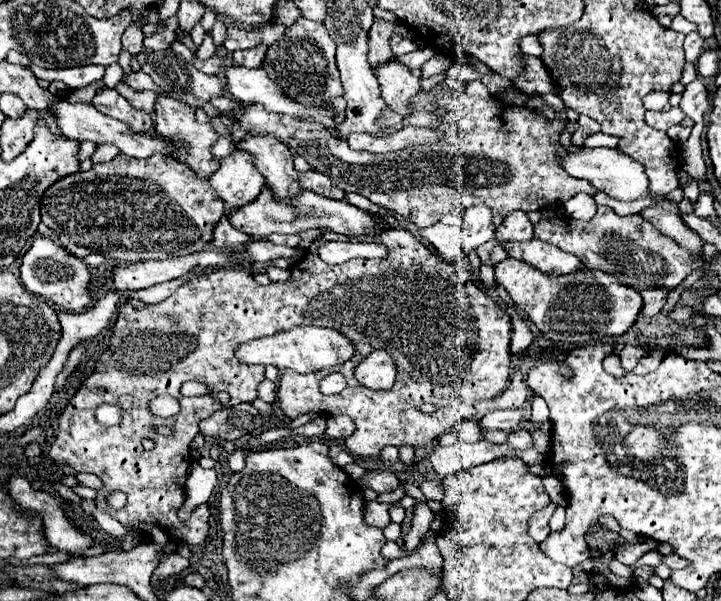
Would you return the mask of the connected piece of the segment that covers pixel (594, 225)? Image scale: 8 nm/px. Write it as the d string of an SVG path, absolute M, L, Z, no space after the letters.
M599 206L597 214L589 222L565 216L555 220L541 218L535 224L535 238L581 258L587 268L615 274L617 278L621 278L621 284L631 286L635 290L673 288L689 272L703 266L703 260L691 260L687 252L679 248L679 244L675 244L667 236L661 236L661 232L655 232L655 228L651 228L651 224L647 224L639 214L619 216L609 206Z

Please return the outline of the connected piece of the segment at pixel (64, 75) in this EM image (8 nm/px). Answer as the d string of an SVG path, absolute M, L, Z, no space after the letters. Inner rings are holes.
M31 64L31 70L37 78L49 80L49 82L65 82L69 88L79 88L79 86L87 86L95 80L101 80L105 76L105 68L97 66L97 64L89 64L89 66L75 66L75 68L59 68L59 70L43 70Z

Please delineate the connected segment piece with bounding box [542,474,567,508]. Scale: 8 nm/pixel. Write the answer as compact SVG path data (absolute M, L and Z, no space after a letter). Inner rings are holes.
M553 474L543 477L542 482L551 501L566 508L567 500L561 482Z

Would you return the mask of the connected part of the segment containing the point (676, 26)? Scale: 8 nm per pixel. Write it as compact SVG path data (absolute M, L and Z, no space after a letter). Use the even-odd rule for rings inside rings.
M677 14L677 16L673 18L673 22L671 22L671 28L673 28L673 30L677 30L677 32L683 32L683 34L689 34L689 32L697 30L697 26L695 26L693 22L685 20L681 14Z

